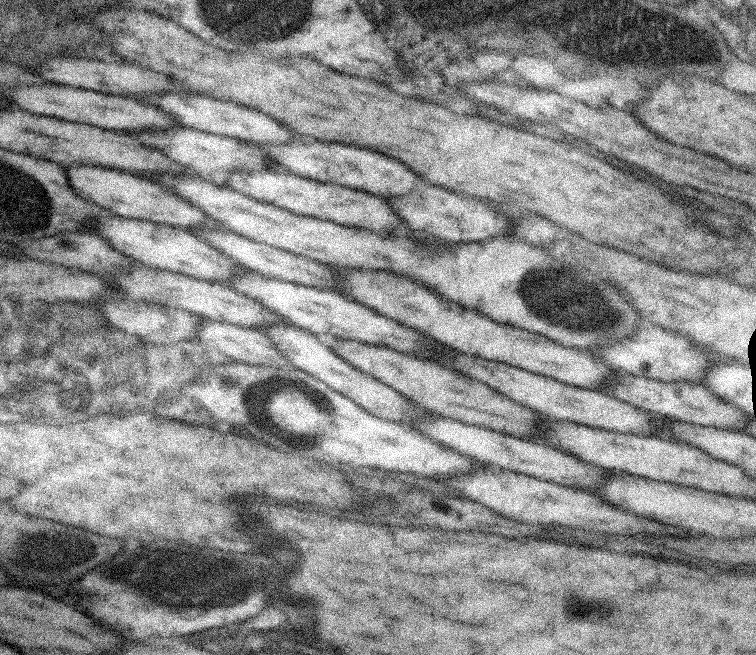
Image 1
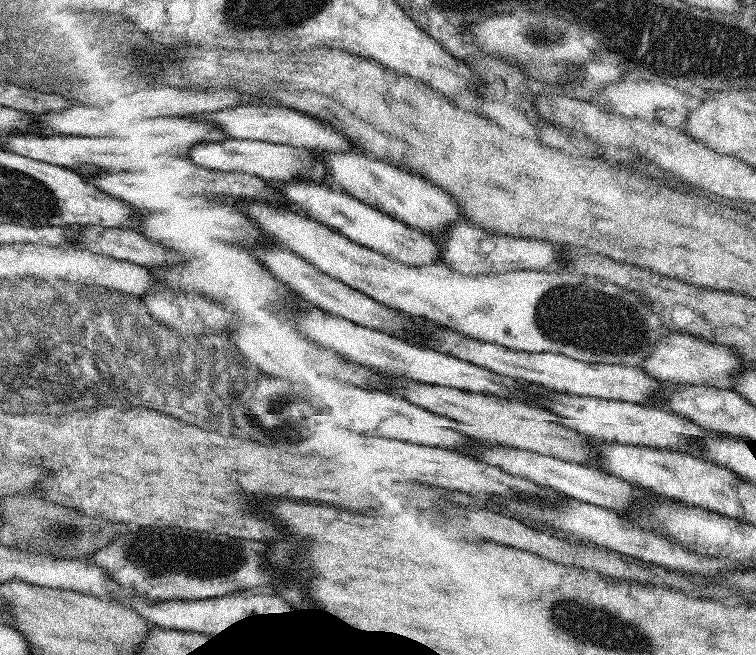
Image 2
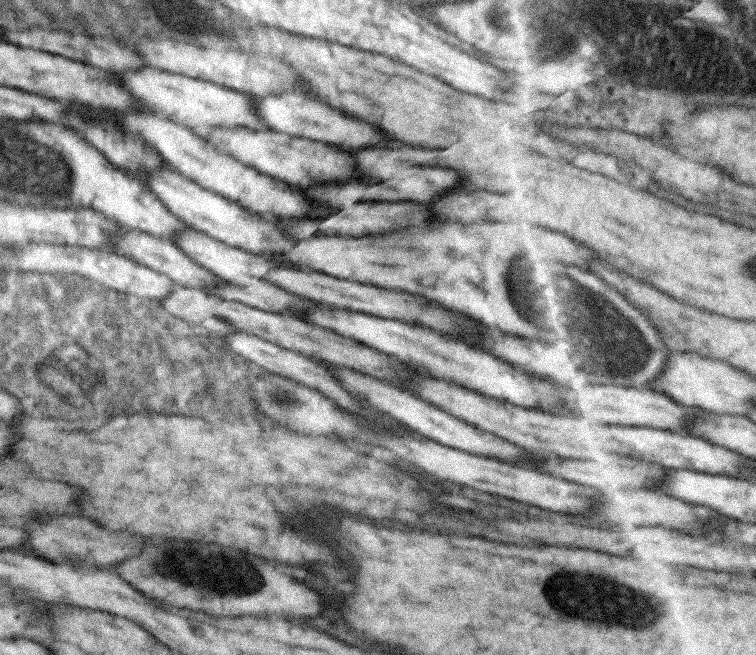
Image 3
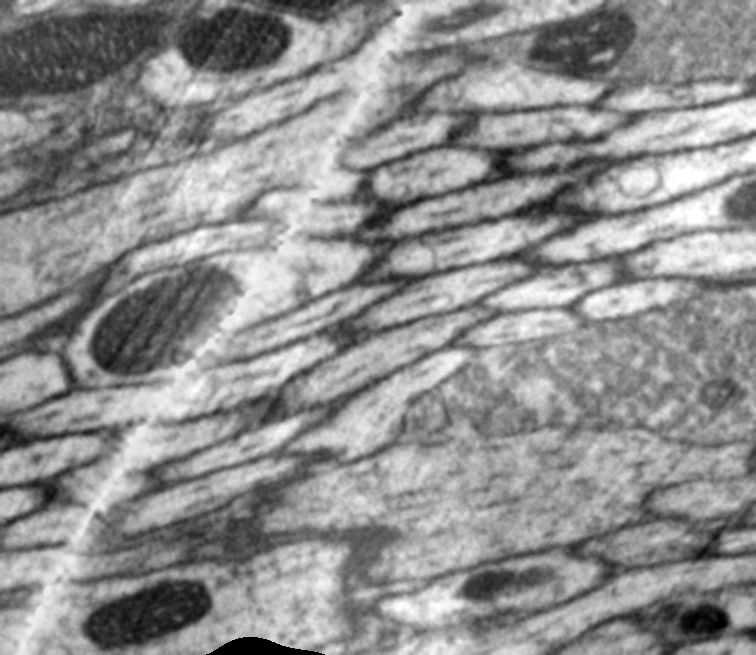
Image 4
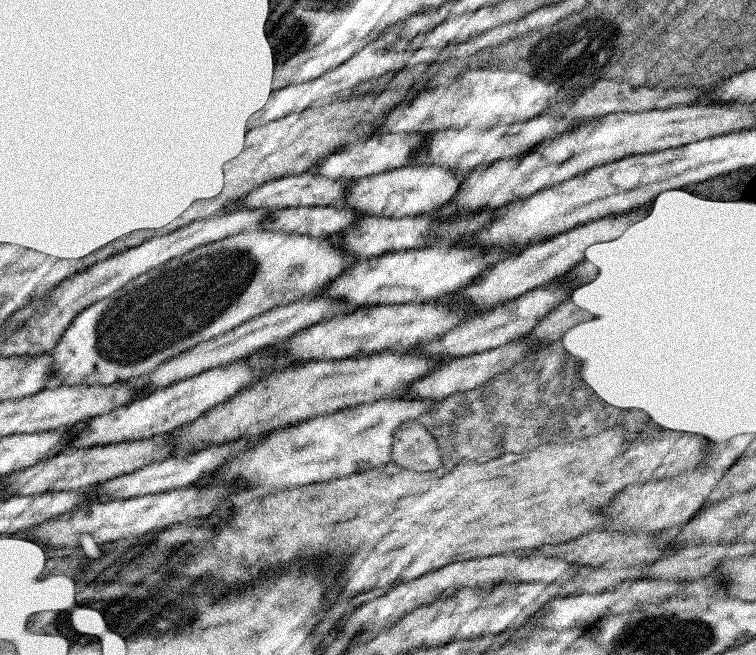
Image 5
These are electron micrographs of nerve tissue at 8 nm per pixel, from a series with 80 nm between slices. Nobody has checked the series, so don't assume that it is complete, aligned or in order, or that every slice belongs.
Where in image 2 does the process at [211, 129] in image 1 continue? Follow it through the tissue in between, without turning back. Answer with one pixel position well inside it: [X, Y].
[262, 123]

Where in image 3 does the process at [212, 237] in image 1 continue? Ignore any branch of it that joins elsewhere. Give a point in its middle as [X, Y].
[314, 286]

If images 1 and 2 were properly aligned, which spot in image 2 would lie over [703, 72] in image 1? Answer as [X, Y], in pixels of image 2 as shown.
[734, 76]

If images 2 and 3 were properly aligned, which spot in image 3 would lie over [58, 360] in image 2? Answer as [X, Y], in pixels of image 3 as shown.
[53, 356]

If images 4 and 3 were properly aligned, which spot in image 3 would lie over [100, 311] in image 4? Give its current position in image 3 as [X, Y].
[644, 316]

